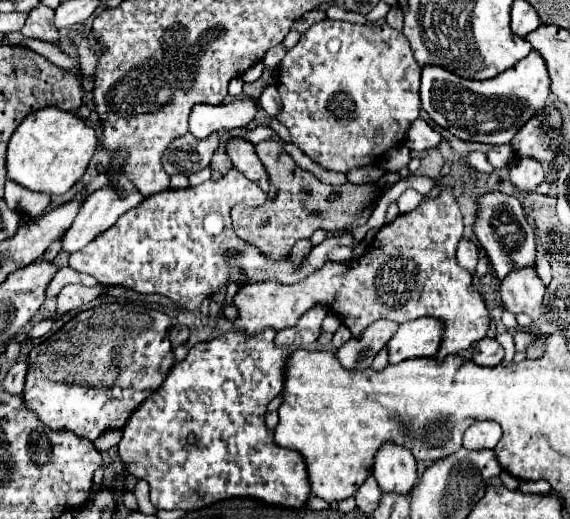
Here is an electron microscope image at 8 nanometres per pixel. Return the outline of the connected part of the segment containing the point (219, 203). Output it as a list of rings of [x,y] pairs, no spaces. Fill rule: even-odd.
[[[238,169],[230,171],[218,181],[206,181],[198,187],[186,189],[166,189],[162,193],[146,197],[138,207],[122,215],[110,229],[100,233],[78,253],[68,257],[68,267],[92,275],[104,287],[124,285],[136,293],[160,293],[170,297],[180,311],[194,313],[206,297],[222,293],[230,283],[252,285],[258,281],[278,281],[278,283],[298,283],[310,273],[316,273],[326,265],[330,253],[338,247],[348,247],[352,253],[366,245],[366,239],[358,241],[350,231],[332,235],[320,245],[312,247],[302,263],[292,263],[292,259],[272,261],[256,245],[242,241],[232,229],[230,209],[236,203],[246,203],[250,207],[264,205],[264,193],[254,181],[244,177]],[[208,213],[220,213],[224,219],[224,229],[218,235],[208,235],[204,231],[204,217]]]

